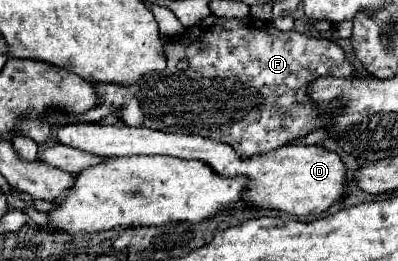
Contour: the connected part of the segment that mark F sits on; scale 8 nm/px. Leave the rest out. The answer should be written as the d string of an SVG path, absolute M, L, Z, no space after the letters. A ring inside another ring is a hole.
M210 16L202 20L200 26L192 26L186 30L184 38L164 38L168 66L160 72L152 72L142 78L142 82L132 84L128 88L116 84L96 84L100 102L94 110L86 112L80 118L64 118L58 114L50 116L50 126L56 128L66 122L98 122L114 108L122 108L120 118L126 126L152 128L164 132L180 132L180 134L198 134L204 138L214 138L218 142L226 142L234 146L234 150L242 158L252 158L256 154L264 154L276 148L282 148L296 138L302 138L314 130L320 130L326 124L324 114L318 110L318 104L310 98L310 86L318 78L336 76L336 78L356 78L356 70L346 58L344 50L332 40L310 38L306 34L298 34L296 30L280 32L270 22L256 20L252 16L246 18L218 18ZM178 56L188 62L184 72L178 72Z

